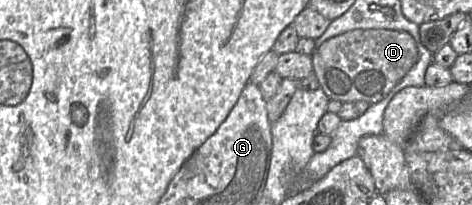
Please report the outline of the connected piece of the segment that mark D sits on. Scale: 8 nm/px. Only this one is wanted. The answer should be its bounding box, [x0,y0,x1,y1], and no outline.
[312,29,418,105]

